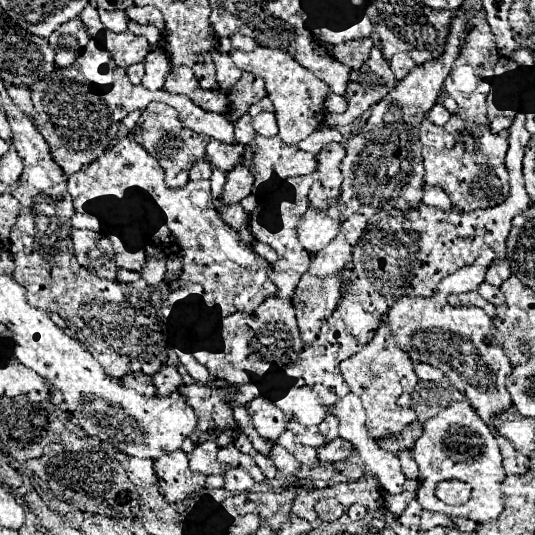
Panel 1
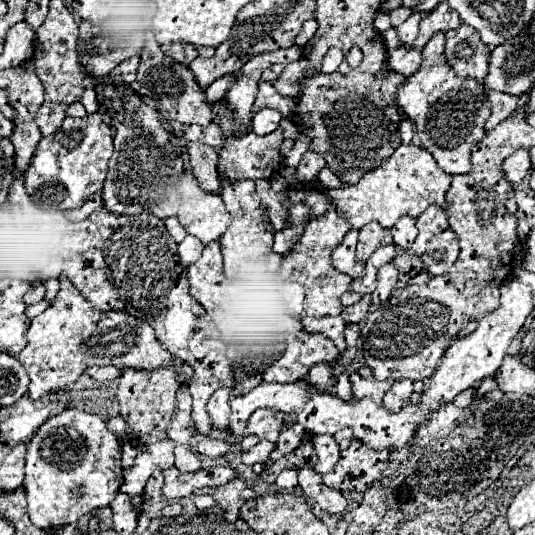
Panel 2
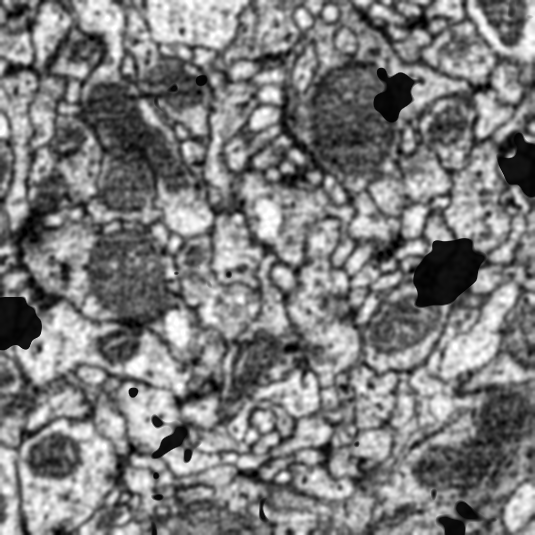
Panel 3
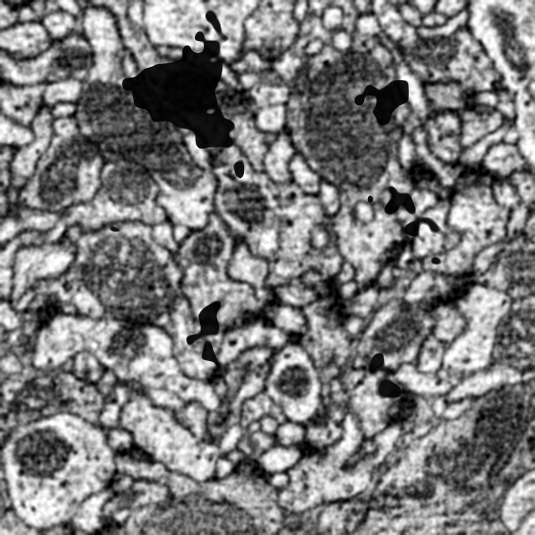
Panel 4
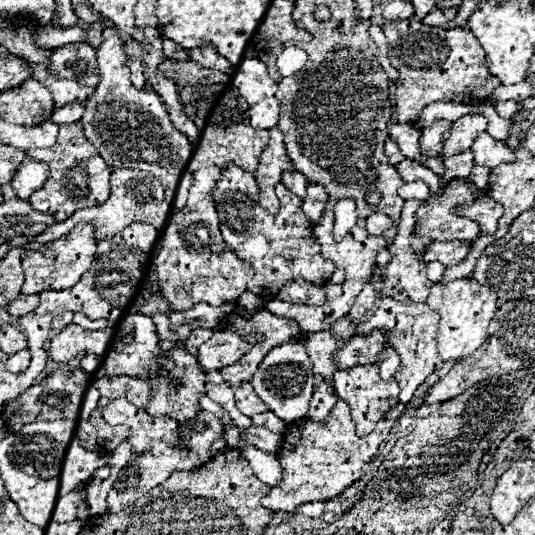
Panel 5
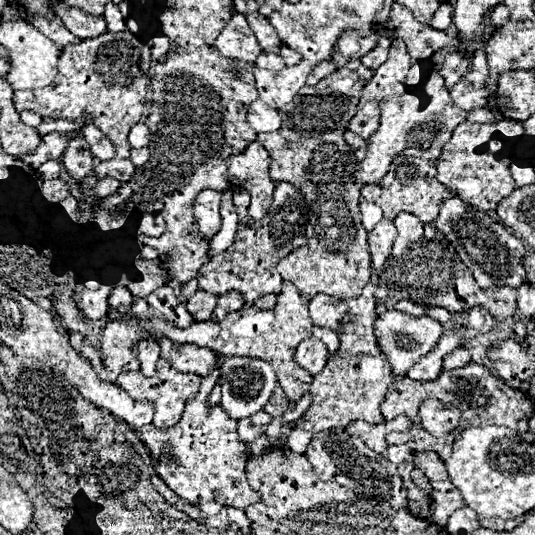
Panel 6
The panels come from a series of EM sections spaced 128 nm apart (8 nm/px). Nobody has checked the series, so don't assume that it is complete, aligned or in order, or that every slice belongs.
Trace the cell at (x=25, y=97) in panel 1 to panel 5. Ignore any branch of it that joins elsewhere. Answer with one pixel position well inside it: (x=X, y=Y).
(x=465, y=130)

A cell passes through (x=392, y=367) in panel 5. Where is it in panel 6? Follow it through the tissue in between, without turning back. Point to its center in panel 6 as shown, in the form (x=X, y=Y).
(x=147, y=353)

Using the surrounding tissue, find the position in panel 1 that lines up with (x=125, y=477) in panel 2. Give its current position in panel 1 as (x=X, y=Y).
(x=409, y=477)

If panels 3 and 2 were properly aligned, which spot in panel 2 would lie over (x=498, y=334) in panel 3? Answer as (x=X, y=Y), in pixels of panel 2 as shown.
(x=500, y=343)

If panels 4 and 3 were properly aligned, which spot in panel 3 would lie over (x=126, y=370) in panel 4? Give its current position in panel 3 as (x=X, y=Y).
(x=123, y=373)

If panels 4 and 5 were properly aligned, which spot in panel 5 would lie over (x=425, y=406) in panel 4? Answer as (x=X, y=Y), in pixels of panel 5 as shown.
(x=419, y=404)

